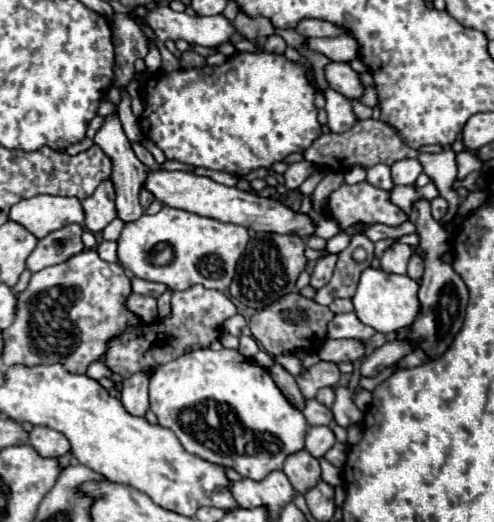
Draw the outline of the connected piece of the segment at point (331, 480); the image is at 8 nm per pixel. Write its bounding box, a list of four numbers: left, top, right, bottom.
[320,458,340,486]

